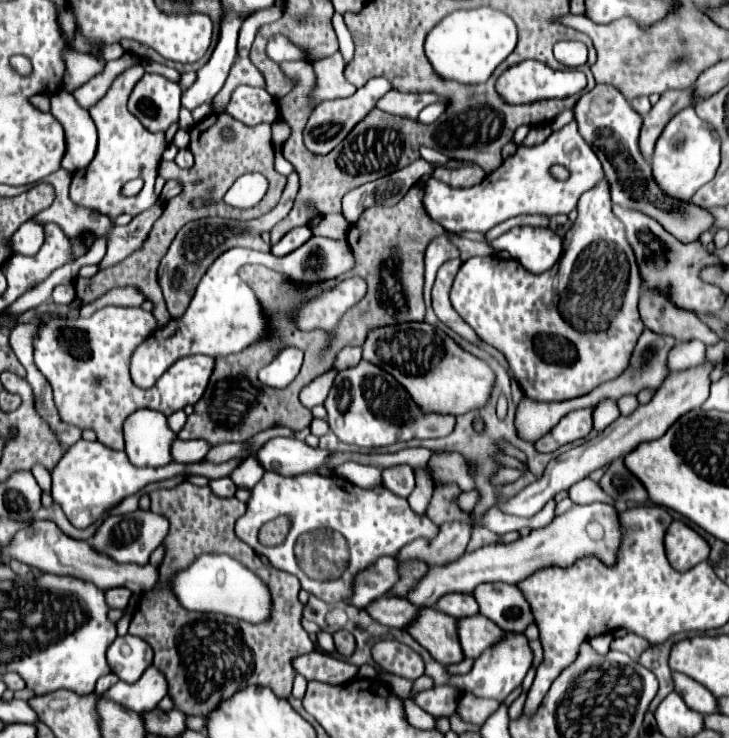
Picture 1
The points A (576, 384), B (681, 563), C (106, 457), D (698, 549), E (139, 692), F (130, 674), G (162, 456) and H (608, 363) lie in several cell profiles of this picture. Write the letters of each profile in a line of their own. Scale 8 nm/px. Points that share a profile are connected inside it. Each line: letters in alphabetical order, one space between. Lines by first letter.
A H
B D
C
E
F
G

